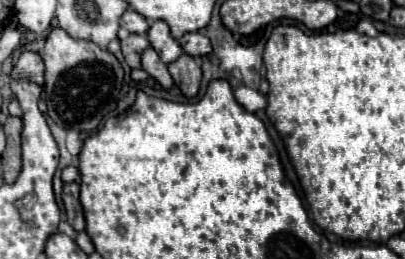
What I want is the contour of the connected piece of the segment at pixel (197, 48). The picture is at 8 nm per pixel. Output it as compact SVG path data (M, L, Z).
M187 33L179 39L179 45L183 47L183 51L187 55L193 55L193 57L203 57L203 55L209 55L211 53L211 41L209 37L201 35L201 33Z

